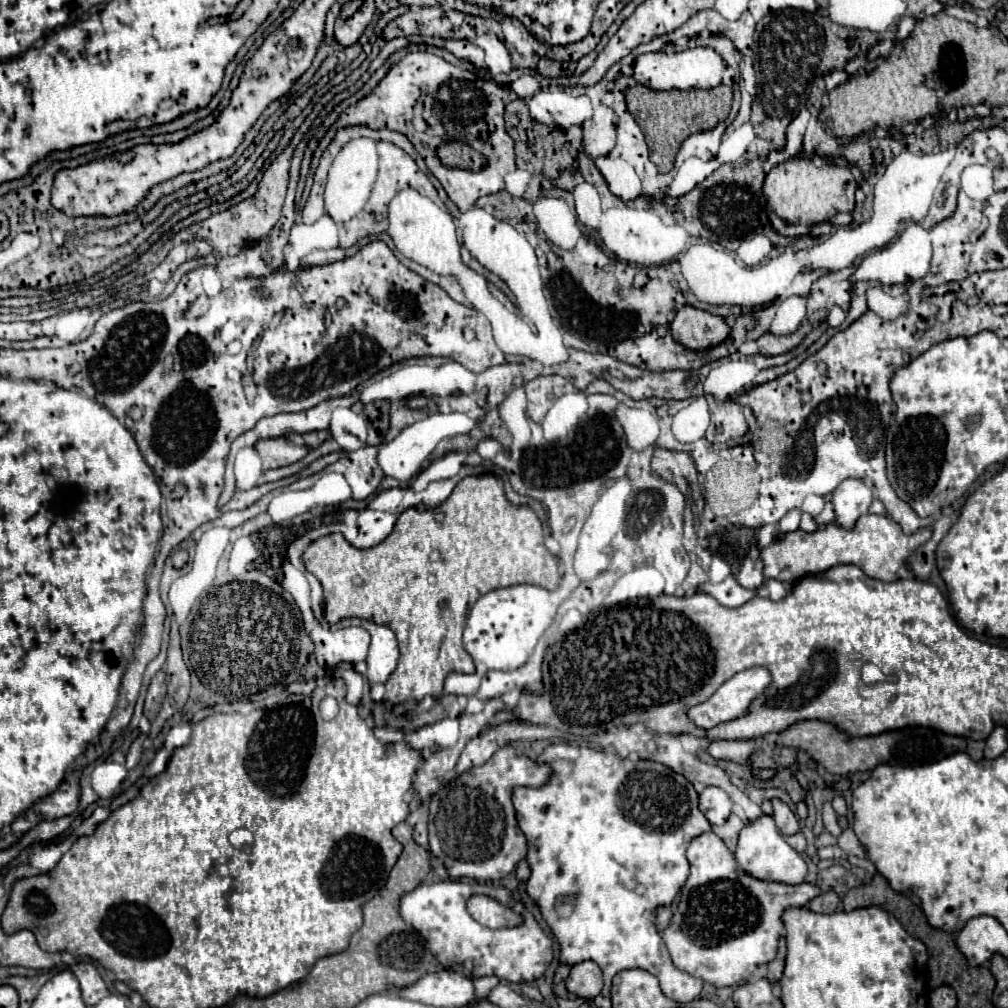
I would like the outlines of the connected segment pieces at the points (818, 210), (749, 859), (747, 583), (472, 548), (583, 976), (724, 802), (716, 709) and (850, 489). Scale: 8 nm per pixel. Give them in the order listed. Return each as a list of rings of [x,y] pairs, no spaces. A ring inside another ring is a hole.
[[[792,157],[784,163],[778,163],[766,175],[762,193],[766,195],[772,211],[784,219],[786,223],[820,223],[828,221],[832,215],[842,211],[854,211],[854,193],[856,179],[850,173],[850,167],[840,167],[834,163],[826,163],[816,167],[810,157]]]
[[[766,813],[760,815],[760,819],[750,821],[740,831],[738,847],[736,847],[736,859],[738,859],[738,865],[742,869],[746,869],[752,877],[766,879],[766,881],[780,881],[780,883],[796,885],[796,883],[804,881],[806,871],[808,871],[806,861],[802,859],[802,855],[786,843],[786,839],[780,833],[780,829],[776,827],[774,819],[770,815],[766,815]]]
[[[750,555],[742,561],[740,571],[736,573],[736,581],[746,587],[746,589],[758,589],[764,583],[764,575],[762,575],[762,561],[760,559],[752,559]]]
[[[484,473],[484,475],[470,475],[470,477],[464,477],[456,489],[452,491],[452,495],[438,507],[438,509],[426,509],[426,511],[418,511],[418,509],[406,509],[400,513],[396,525],[394,525],[394,531],[376,547],[370,547],[370,549],[356,549],[354,545],[350,545],[342,533],[332,533],[332,535],[326,535],[326,537],[320,537],[316,541],[310,543],[310,547],[304,551],[302,555],[302,561],[306,565],[306,569],[322,583],[324,587],[324,619],[328,623],[338,623],[340,619],[344,617],[360,617],[360,619],[368,619],[368,621],[374,621],[374,623],[380,623],[380,625],[386,625],[390,627],[396,637],[398,637],[398,647],[400,647],[400,661],[398,661],[398,667],[394,669],[394,673],[388,677],[386,681],[386,695],[384,699],[390,701],[390,703],[402,703],[406,699],[416,699],[416,701],[422,701],[422,697],[426,695],[432,695],[434,699],[442,695],[442,685],[444,685],[444,679],[450,671],[460,671],[460,673],[472,673],[474,671],[474,661],[472,657],[468,655],[468,651],[462,647],[462,629],[466,625],[466,619],[468,619],[468,613],[470,609],[474,607],[474,603],[478,601],[478,597],[482,597],[484,593],[492,591],[492,589],[500,589],[500,587],[508,587],[508,585],[516,585],[516,583],[534,583],[534,585],[540,585],[540,587],[546,587],[546,589],[556,589],[562,575],[560,575],[560,569],[558,569],[558,559],[546,549],[544,545],[544,533],[542,533],[542,523],[538,519],[538,515],[534,513],[534,509],[530,505],[514,505],[514,503],[508,503],[506,495],[504,495],[504,483],[500,477],[492,475],[492,473]],[[436,513],[442,515],[442,521],[436,521]]]
[[[594,961],[576,963],[570,971],[570,977],[566,979],[566,989],[584,999],[594,999],[602,991],[602,985],[602,969]]]
[[[706,787],[700,793],[700,811],[712,825],[722,825],[732,811],[732,801],[724,789]]]
[[[764,667],[746,669],[728,679],[708,701],[692,707],[688,717],[694,725],[710,729],[718,723],[744,715],[750,701],[758,697],[770,685],[770,673]]]
[[[846,479],[832,493],[832,503],[836,511],[836,523],[842,527],[854,527],[856,519],[868,513],[874,499],[874,491],[862,479]]]

